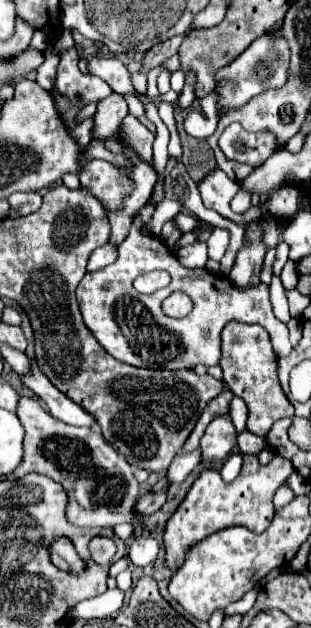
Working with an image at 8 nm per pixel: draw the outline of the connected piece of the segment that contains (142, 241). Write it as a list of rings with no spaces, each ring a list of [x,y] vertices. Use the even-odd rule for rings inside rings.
[[[142,215],[134,217],[134,223],[130,227],[128,237],[118,245],[118,259],[104,267],[98,269],[94,273],[86,273],[84,279],[78,285],[76,291],[78,297],[78,305],[80,305],[80,313],[82,319],[86,323],[86,327],[92,331],[92,335],[98,339],[98,343],[118,361],[134,365],[134,367],[148,367],[148,369],[192,369],[194,365],[202,363],[202,365],[216,365],[220,359],[220,333],[224,329],[226,323],[230,321],[240,321],[240,323],[258,323],[262,325],[272,339],[272,346],[278,357],[288,357],[292,351],[292,345],[288,341],[288,327],[278,321],[274,317],[270,299],[268,299],[268,289],[260,287],[250,287],[250,289],[234,289],[234,285],[230,285],[230,281],[226,277],[220,275],[212,275],[206,269],[186,269],[178,263],[176,255],[162,245],[162,241],[158,237],[148,235],[146,231],[142,231]],[[154,269],[166,269],[172,275],[172,281],[168,287],[152,293],[152,295],[142,295],[138,293],[132,283],[138,275],[154,271]],[[174,291],[182,291],[186,293],[192,301],[194,301],[194,309],[190,315],[182,317],[182,319],[170,319],[162,313],[162,301],[174,293]]]

